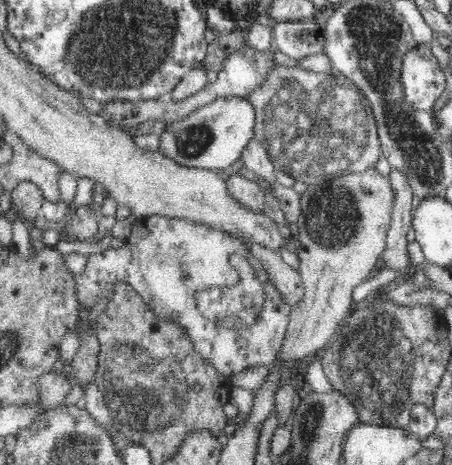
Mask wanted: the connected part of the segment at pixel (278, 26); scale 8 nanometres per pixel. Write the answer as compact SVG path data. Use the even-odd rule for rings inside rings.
M311 18L296 20L295 22L276 22L272 26L272 37L274 39L274 45L293 59L303 59L307 55L313 55L313 53L324 53L324 47L326 46L326 27L320 27L319 23L313 22Z

